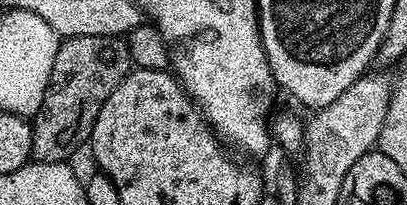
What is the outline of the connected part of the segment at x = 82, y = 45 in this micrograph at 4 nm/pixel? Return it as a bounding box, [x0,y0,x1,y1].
[31,36,133,164]

